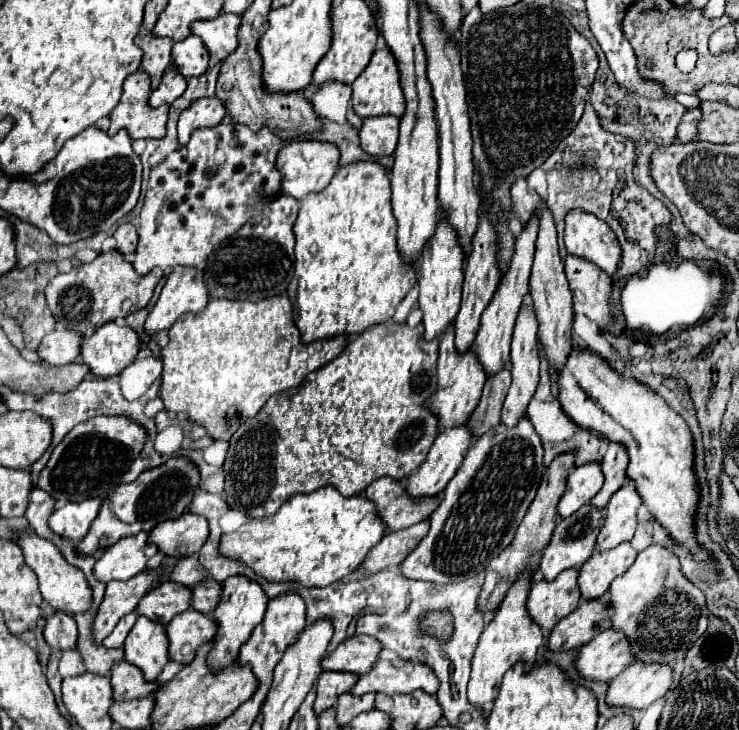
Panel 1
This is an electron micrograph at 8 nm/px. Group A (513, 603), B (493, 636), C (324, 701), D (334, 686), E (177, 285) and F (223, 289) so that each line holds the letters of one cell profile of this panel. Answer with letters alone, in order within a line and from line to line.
A B
C D
E
F

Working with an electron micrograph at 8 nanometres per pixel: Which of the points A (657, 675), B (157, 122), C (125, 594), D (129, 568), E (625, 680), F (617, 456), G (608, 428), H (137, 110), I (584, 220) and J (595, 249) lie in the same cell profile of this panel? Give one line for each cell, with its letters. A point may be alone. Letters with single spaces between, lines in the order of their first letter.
A E
B H
C
D
F
G
I J

